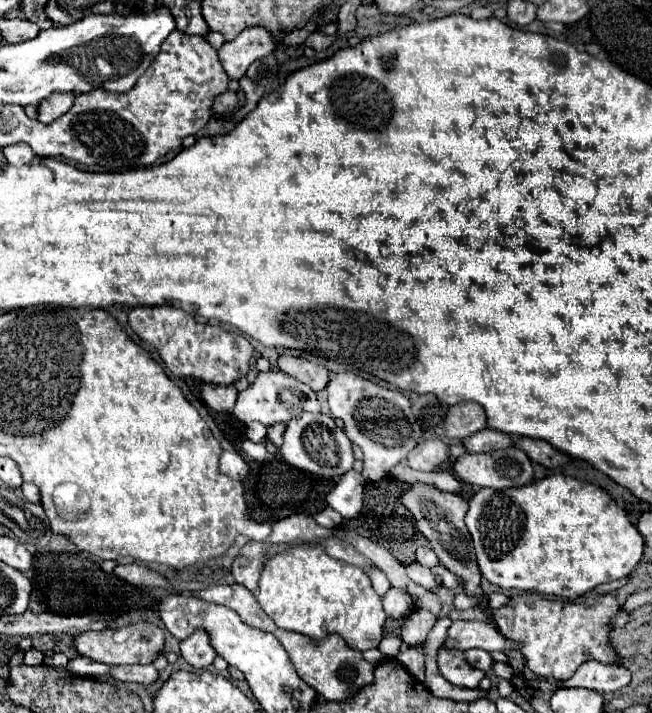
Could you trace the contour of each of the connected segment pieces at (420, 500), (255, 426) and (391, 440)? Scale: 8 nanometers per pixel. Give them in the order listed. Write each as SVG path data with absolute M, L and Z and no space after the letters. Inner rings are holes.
M411 484L409 490L401 496L401 504L407 506L411 514L415 516L419 532L429 540L439 562L447 570L451 570L455 576L459 576L465 594L475 594L475 598L485 598L481 590L481 574L479 574L479 566L475 558L475 548L471 546L471 534L463 520L467 514L467 500L459 494L441 492L435 486Z
M261 422L247 424L247 438L253 442L263 442L265 440L265 426Z
M353 372L335 374L327 384L329 408L335 418L341 418L345 424L347 438L357 444L365 454L363 478L377 482L389 474L389 470L403 462L405 456L421 442L421 428L417 418L411 412L411 400L399 390L389 390L373 384ZM369 390L369 398L367 398Z

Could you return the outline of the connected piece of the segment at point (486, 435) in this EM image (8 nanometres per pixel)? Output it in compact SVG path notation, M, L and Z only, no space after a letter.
M485 428L477 434L471 434L463 440L463 448L467 452L491 452L499 448L509 448L511 446L511 436L495 432L491 428Z

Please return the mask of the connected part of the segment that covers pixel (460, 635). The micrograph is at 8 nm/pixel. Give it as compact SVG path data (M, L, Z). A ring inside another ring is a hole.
M457 620L451 624L443 646L463 650L463 652L471 650L471 648L481 648L487 652L521 650L521 644L505 638L497 630L495 624L491 624L491 622L463 622L463 620Z

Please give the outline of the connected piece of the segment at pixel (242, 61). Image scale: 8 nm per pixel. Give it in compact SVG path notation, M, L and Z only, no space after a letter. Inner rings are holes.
M247 28L247 30L243 30L235 40L225 42L225 44L221 46L221 50L219 50L219 60L221 60L223 68L225 68L225 72L229 74L229 78L239 80L239 78L245 76L247 68L249 68L255 60L265 58L265 56L271 54L273 50L275 50L275 40L273 40L273 36L269 34L267 28Z

